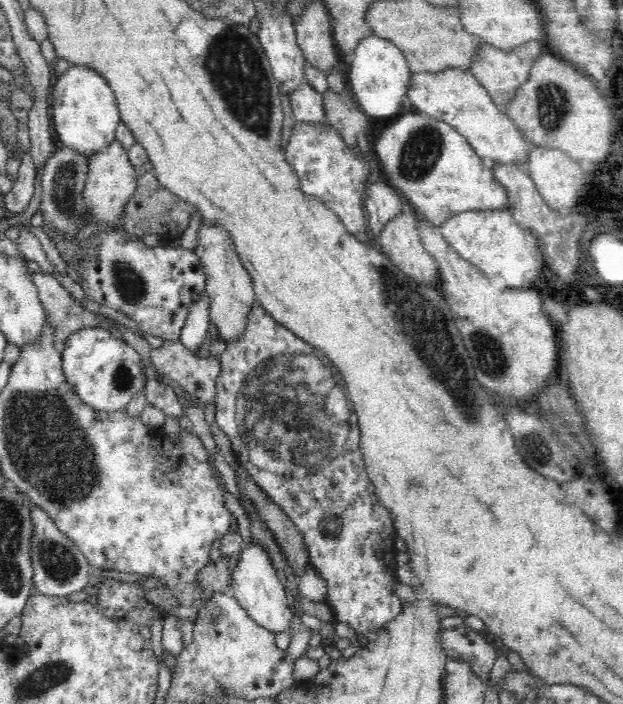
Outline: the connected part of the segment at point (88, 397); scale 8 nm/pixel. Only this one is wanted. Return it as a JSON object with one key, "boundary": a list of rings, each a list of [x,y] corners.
{"boundary":[[[100,327],[82,328],[74,332],[63,346],[62,368],[76,393],[97,410],[112,412],[127,406],[132,396],[146,386],[140,354]]]}

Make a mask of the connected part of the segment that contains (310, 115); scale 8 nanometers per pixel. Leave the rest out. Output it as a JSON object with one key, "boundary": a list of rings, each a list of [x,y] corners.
{"boundary":[[[308,81],[300,83],[288,96],[294,116],[299,121],[316,124],[325,120],[323,93],[314,90]]]}

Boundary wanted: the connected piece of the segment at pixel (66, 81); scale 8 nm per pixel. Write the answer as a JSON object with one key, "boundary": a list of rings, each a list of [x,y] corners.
{"boundary":[[[69,65],[68,70],[57,77],[51,97],[55,129],[62,146],[70,145],[76,151],[92,156],[115,139],[121,119],[117,98],[108,81],[96,69],[88,65]]]}

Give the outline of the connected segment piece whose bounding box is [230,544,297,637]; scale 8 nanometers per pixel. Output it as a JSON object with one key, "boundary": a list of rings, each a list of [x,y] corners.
{"boundary":[[[242,544],[240,562],[238,562],[238,566],[236,566],[236,570],[232,574],[230,593],[237,599],[239,606],[250,615],[250,618],[258,626],[265,628],[274,636],[278,636],[282,632],[288,634],[291,631],[292,637],[296,636],[295,628],[292,628],[292,624],[295,623],[297,612],[292,604],[290,594],[279,579],[276,569],[271,565],[269,556],[259,546],[255,544]]]}

